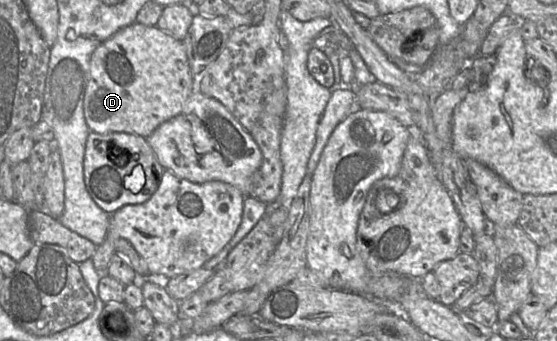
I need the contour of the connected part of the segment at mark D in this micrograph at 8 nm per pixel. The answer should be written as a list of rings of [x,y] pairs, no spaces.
[[[135,22],[101,43],[93,52],[84,97],[85,120],[92,132],[123,132],[148,138],[161,124],[182,112],[195,90],[196,79],[189,66],[184,42],[157,26]]]

